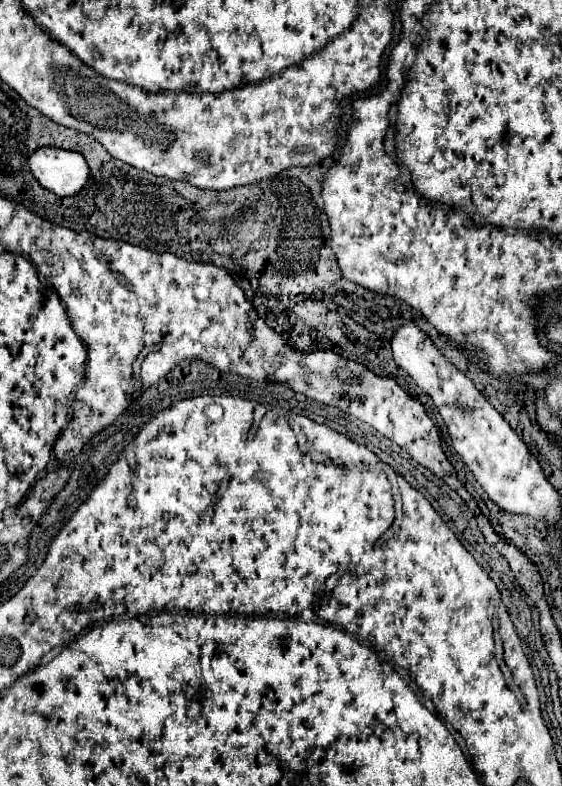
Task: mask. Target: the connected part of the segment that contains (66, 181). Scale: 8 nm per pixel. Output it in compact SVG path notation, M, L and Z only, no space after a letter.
M58 147L36 149L30 155L28 165L38 183L58 197L76 195L90 177L86 159L80 153Z

